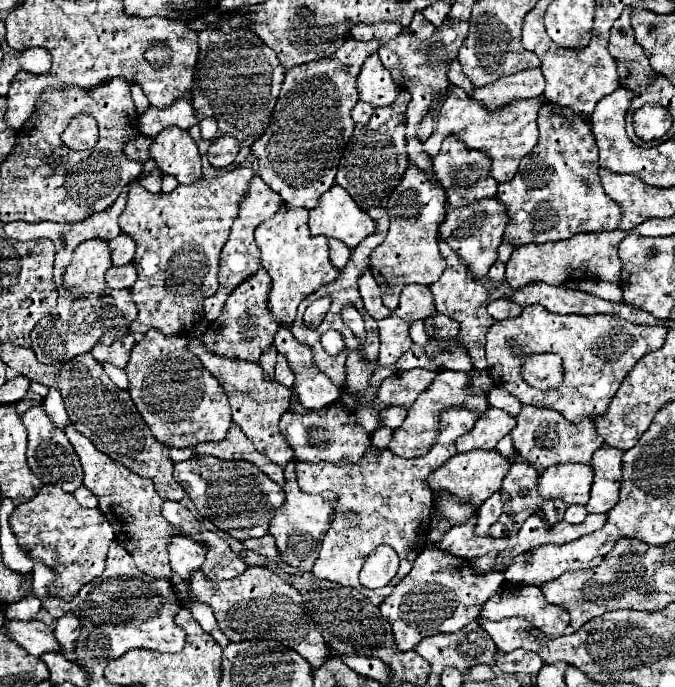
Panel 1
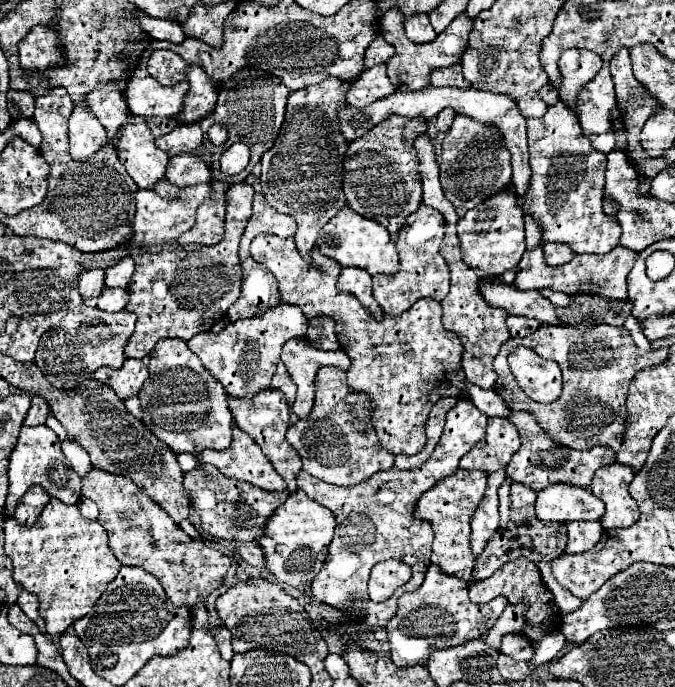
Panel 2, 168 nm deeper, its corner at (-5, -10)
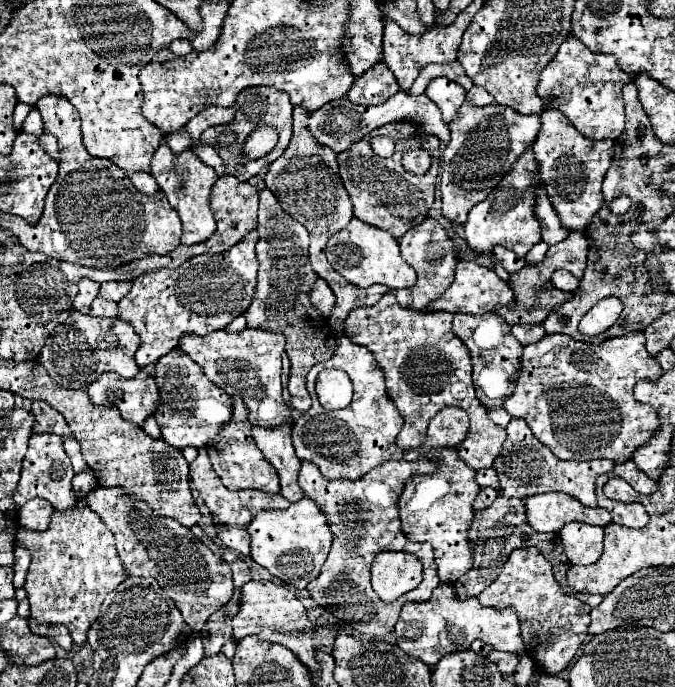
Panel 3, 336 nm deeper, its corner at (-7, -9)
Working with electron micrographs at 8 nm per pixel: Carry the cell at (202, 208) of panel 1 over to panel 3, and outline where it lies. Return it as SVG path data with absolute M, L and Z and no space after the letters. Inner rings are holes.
M257 231L249 233L227 253L219 253L215 257L199 255L179 269L159 269L133 281L131 291L119 303L119 319L131 323L135 333L141 337L141 347L135 355L139 367L147 367L175 349L183 333L209 335L225 329L235 317L249 309L259 269L255 257L257 237Z

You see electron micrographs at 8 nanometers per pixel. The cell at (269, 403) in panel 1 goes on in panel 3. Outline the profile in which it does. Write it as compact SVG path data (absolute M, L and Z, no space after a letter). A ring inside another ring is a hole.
M283 425L281 429L253 427L253 439L261 453L265 455L265 459L277 469L281 479L281 495L291 503L303 499L305 493L297 483L301 461L291 445L291 427L289 425Z

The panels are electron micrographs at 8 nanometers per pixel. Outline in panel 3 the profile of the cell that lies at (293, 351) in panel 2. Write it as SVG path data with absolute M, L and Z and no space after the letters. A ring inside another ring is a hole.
M265 187L259 191L259 241L255 246L259 263L255 301L247 309L247 325L253 329L275 331L287 337L285 351L290 359L289 393L293 409L305 413L311 407L311 397L305 389L305 377L311 367L319 361L327 361L335 355L337 337L331 333L329 323L311 305L309 293L317 281L317 273L311 267L309 255L309 233L293 217L287 215L275 195Z

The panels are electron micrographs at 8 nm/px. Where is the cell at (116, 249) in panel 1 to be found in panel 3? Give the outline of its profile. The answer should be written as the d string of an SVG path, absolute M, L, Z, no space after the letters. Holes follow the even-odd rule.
M101 283L99 297L119 303L129 293L129 289L131 289L131 283Z

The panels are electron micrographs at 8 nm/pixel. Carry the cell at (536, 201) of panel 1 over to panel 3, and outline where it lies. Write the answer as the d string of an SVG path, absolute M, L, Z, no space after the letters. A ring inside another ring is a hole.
M547 109L541 113L541 131L533 145L535 157L539 161L541 179L553 209L559 213L563 225L571 231L585 231L587 221L603 207L601 183L613 161L613 141L585 139L563 113Z

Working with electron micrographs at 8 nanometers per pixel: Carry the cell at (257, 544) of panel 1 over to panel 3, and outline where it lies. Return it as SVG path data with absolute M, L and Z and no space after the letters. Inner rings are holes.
M215 519L213 523L217 525L217 535L223 541L225 547L241 553L241 555L249 555L249 537L247 537L247 529L245 527L223 527L219 525Z

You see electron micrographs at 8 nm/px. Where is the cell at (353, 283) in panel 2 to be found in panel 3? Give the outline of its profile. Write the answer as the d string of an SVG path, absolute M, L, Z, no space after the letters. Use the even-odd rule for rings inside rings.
M295 109L293 111L293 139L287 147L287 151L269 165L269 173L265 177L265 185L275 193L277 201L281 203L281 207L293 217L297 219L301 225L305 225L305 229L311 235L311 249L309 249L309 257L311 257L311 265L317 271L317 275L321 279L327 281L327 285L333 289L335 293L335 309L331 311L328 321L329 327L335 335L343 335L343 321L347 319L347 315L353 309L359 307L371 307L375 305L389 289L383 285L373 285L369 289L359 289L355 285L351 285L349 281L345 281L329 263L325 257L325 247L331 235L335 235L337 231L345 229L347 223L353 219L353 207L351 207L351 199L343 187L343 181L339 177L339 167L337 167L337 155L331 149L323 149L321 145L315 145L315 141L311 141L311 133L307 133L305 129L305 121L311 113L307 113L305 109Z

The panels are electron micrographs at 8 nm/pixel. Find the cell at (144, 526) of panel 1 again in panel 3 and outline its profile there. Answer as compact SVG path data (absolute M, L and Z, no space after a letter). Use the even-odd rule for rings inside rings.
M97 487L87 495L87 505L113 531L117 553L127 573L137 577L155 577L157 583L175 601L175 607L181 611L185 623L195 633L203 629L211 613L231 601L235 589L231 567L221 561L207 545L197 541L189 527L183 527L169 517L151 513L145 501L131 501L119 493L119 489Z

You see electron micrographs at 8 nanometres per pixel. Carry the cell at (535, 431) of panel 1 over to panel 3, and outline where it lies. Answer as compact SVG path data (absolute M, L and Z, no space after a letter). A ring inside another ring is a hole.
M511 419L507 427L507 439L503 443L501 455L493 461L493 469L497 471L503 497L521 497L527 499L537 493L567 493L581 501L585 507L597 507L595 499L595 479L603 473L609 473L615 467L613 461L593 459L593 461L559 461L537 437L533 437L531 429L525 421Z

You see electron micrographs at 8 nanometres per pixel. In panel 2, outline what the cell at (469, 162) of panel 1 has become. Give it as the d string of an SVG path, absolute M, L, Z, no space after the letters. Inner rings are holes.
M455 116L453 126L449 128L443 140L443 154L439 158L441 168L441 186L445 198L453 202L459 216L465 216L467 210L475 208L489 196L501 192L511 182L511 158L509 150L501 146L501 136L491 126L481 126L465 116Z

